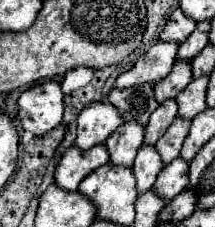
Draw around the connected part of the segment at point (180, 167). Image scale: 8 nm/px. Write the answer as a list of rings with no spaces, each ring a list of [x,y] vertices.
[[[174,158],[158,174],[154,190],[158,192],[158,196],[162,196],[166,200],[172,200],[186,186],[188,186],[188,162],[182,160],[182,158]]]

